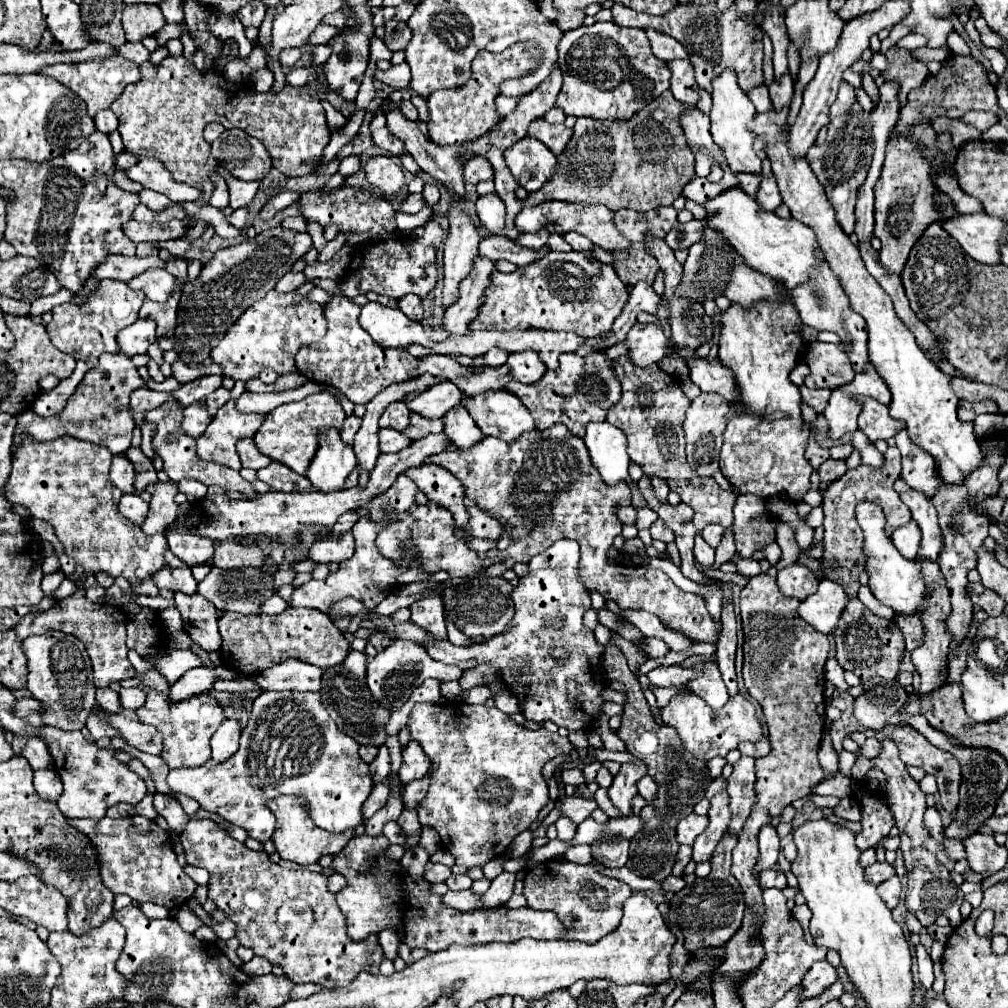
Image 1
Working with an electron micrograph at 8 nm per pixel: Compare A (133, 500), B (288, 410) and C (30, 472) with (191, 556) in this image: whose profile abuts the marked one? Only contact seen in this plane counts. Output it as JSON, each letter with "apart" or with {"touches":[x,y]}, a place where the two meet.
{"A":"apart","B":"apart","C":{"touches":[166,541]}}

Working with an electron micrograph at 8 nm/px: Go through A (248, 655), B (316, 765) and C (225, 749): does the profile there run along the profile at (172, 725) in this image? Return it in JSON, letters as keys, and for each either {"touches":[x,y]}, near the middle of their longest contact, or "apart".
{"A":"apart","B":{"touches":[191,766]},"C":{"touches":[211,738]}}

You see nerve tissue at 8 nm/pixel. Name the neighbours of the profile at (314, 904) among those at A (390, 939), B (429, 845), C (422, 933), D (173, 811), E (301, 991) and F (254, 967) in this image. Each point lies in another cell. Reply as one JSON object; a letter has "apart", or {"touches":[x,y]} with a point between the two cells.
{"A":{"touches":[380,945]},"B":"apart","C":{"touches":[346,923]},"D":{"touches":[184,828]},"E":{"touches":[308,982]},"F":{"touches":[265,958]}}

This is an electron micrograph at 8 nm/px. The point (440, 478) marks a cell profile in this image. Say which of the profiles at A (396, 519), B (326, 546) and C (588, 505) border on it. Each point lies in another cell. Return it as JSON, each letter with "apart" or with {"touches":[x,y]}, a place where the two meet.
{"A":{"touches":[412,480]},"B":"apart","C":{"touches":[451,473]}}

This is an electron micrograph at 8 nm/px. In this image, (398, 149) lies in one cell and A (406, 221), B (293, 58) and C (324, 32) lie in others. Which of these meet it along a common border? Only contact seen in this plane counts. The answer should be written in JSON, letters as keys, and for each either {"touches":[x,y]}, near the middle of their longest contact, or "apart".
{"A":"apart","B":"apart","C":"apart"}

